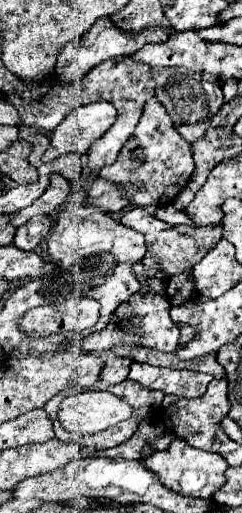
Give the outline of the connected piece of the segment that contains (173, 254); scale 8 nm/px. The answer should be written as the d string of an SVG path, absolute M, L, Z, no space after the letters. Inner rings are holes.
M131 208L123 214L121 224L133 228L145 236L147 252L143 262L147 266L161 266L167 276L175 276L179 272L191 270L195 262L199 262L219 240L221 240L221 226L171 226L167 222L157 220L153 214L147 214L143 208Z

